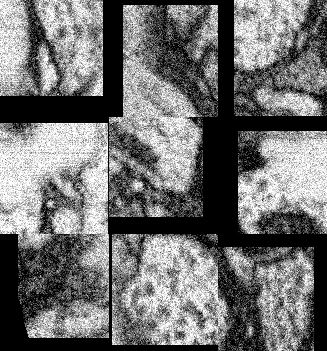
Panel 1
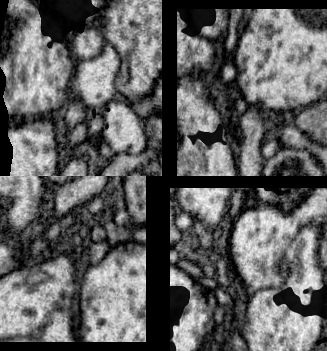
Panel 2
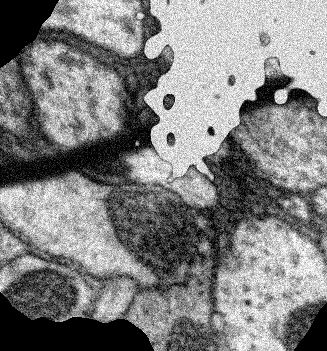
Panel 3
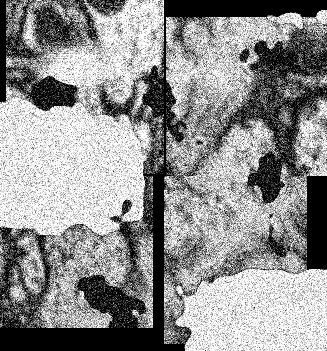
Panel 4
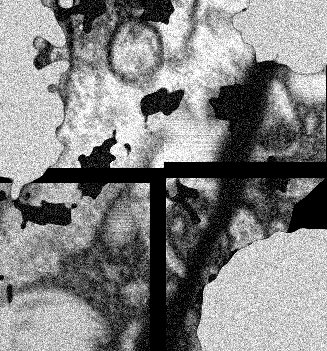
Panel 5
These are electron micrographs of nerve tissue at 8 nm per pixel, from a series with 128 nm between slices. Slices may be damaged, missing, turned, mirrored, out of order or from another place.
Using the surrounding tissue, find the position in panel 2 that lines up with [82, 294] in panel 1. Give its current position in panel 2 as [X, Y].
[35, 236]

